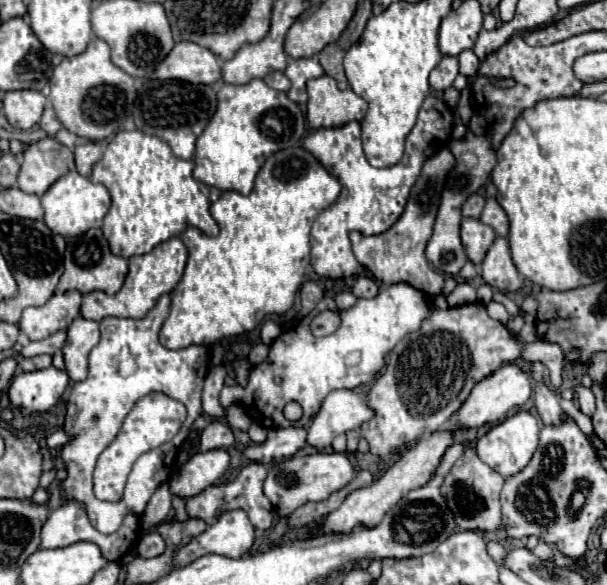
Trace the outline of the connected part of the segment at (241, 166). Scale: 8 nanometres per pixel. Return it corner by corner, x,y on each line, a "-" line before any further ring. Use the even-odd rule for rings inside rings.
252,79
246,85
224,85
218,91
218,109
202,135
196,139
196,153
194,153
194,179
202,181
206,185
218,187
222,191
234,189
242,195
248,195
254,187
254,177
258,169
264,165
264,161
278,149
288,147
296,143
302,133
302,111
300,107
286,97
286,93
270,89
262,79
-
270,109
286,109
294,121
290,127
290,139
280,139
280,143
274,139
274,135
262,135
262,129
258,127
260,117

